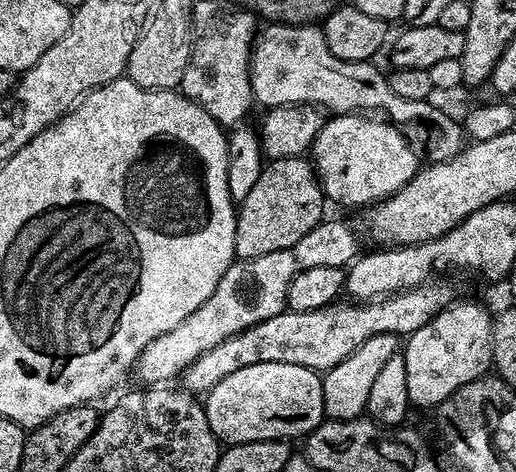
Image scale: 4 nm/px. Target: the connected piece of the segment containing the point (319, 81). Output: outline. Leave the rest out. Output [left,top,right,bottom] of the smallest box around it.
[248,23,466,163]

